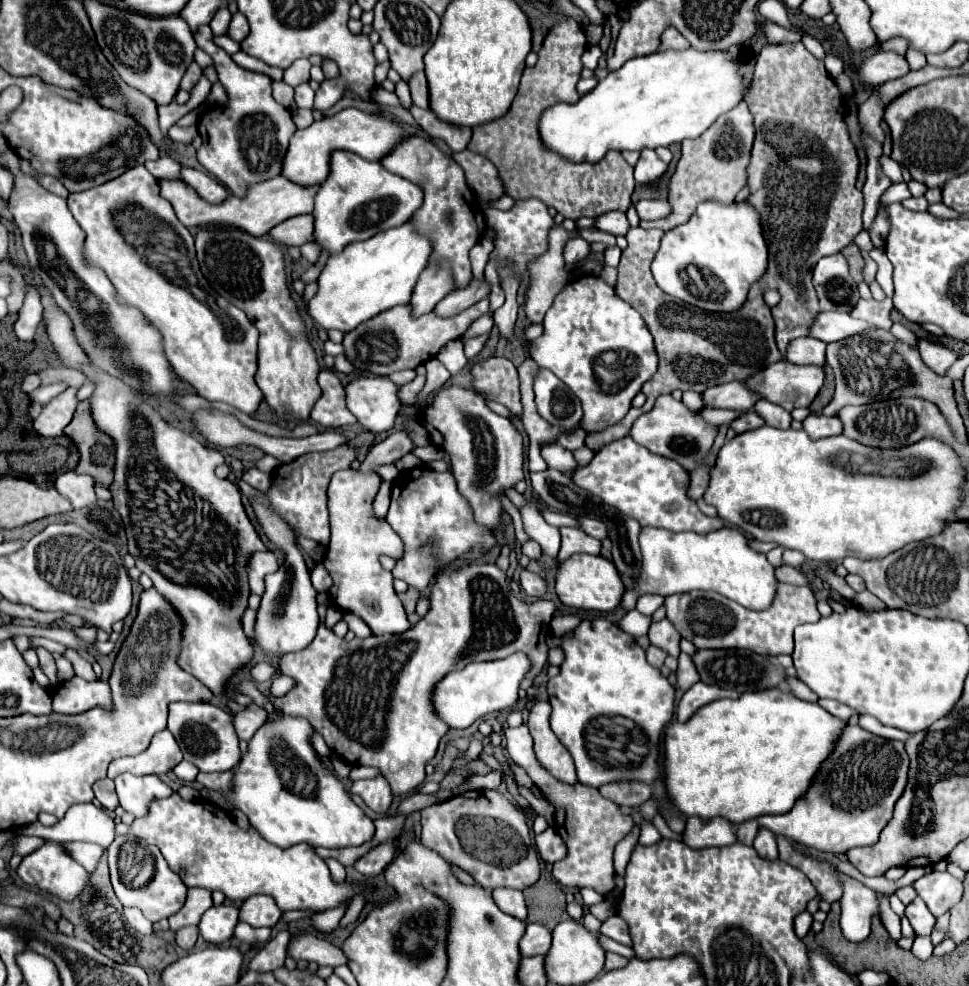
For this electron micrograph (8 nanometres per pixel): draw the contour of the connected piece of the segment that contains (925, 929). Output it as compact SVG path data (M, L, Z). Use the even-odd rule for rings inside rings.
M920 898L912 900L912 904L906 906L906 918L910 920L916 936L930 936L936 924L936 918Z

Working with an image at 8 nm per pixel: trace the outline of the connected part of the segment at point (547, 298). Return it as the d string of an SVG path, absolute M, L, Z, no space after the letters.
M554 224L552 232L548 234L548 252L544 252L540 260L532 260L532 264L528 264L530 286L526 292L524 312L530 324L542 324L554 296L558 296L568 284L570 272L564 266L562 248L570 236L578 236L576 230L568 232L562 224Z

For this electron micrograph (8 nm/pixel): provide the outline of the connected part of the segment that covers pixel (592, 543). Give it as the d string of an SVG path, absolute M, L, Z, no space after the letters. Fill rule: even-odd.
M562 526L560 534L562 534L562 548L560 548L560 554L558 554L558 562L566 560L568 556L572 556L576 552L594 554L594 556L600 554L600 540L584 534L582 530Z

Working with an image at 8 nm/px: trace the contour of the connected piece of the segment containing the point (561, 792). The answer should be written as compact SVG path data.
M522 724L520 728L506 728L504 734L506 734L506 750L510 758L528 772L528 776L534 780L534 784L540 788L546 800L554 806L552 826L568 848L566 858L558 860L552 868L554 878L568 888L594 888L602 896L610 894L616 886L612 854L616 844L632 832L634 828L632 816L624 814L616 804L602 798L598 790L584 784L574 784L574 786L560 784L554 776L550 776L544 768L540 768L540 762L534 756L532 736L526 724Z

